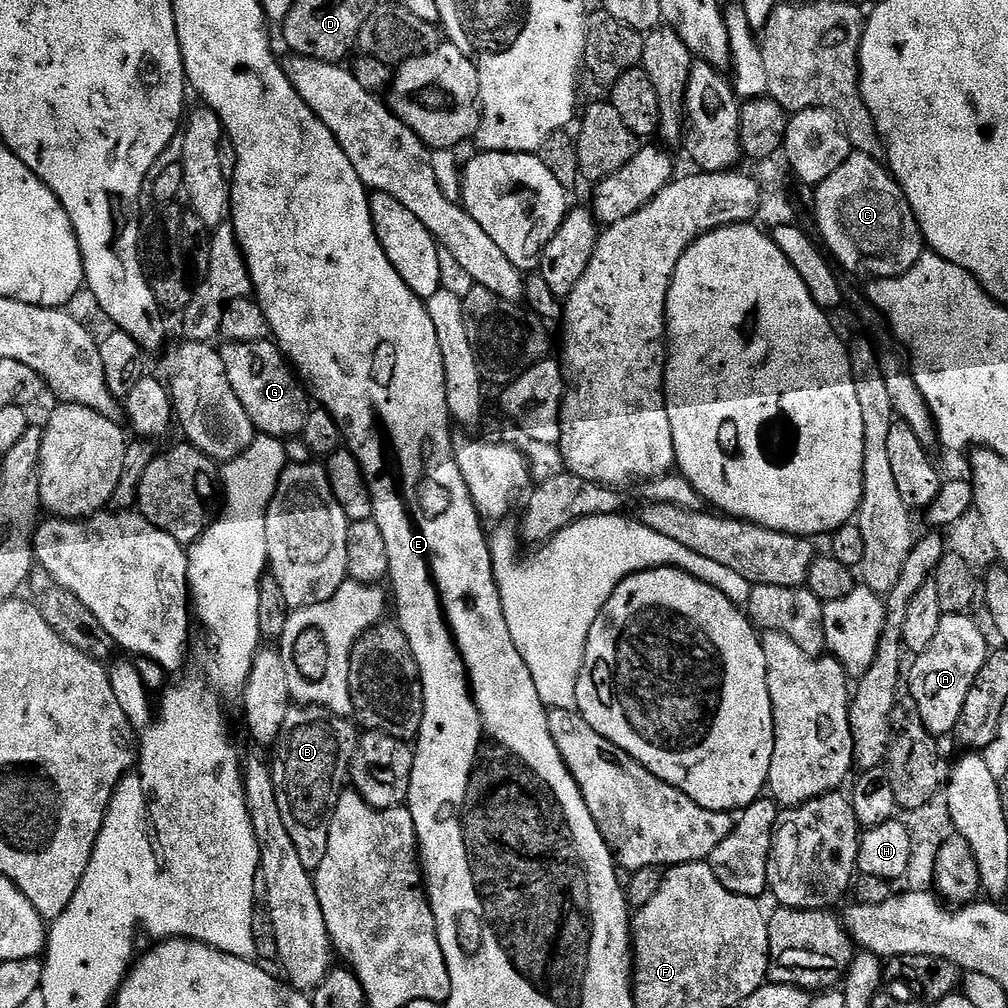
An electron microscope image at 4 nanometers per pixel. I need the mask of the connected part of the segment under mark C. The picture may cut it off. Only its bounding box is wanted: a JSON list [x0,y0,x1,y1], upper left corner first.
[815,150,922,280]

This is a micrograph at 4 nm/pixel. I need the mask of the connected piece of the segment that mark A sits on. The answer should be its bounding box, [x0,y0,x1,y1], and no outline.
[906,615,990,737]

